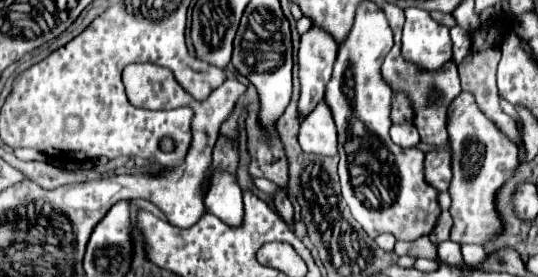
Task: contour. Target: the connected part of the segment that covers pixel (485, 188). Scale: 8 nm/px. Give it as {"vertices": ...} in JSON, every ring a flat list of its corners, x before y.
{"vertices":[[460,93,448,105,448,145,452,153,450,215,454,221,450,241,458,245,486,245,504,231,496,209,496,193,518,169,518,149,494,127,494,123,486,121,486,115,482,115,474,103,474,95,466,93]]}

